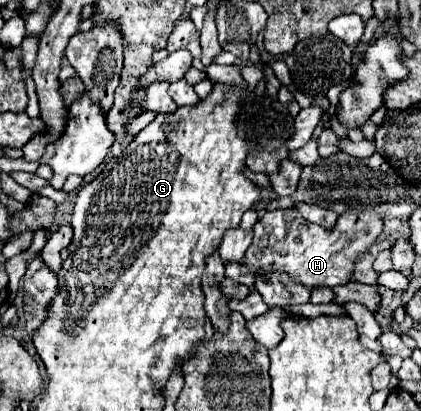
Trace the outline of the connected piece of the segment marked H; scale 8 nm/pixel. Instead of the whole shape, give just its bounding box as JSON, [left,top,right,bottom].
[240,208,382,288]

